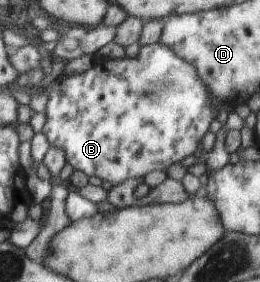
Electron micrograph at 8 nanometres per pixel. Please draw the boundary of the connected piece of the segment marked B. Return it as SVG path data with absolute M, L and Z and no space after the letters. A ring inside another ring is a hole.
M160 43L141 46L134 58L97 60L86 72L57 79L46 92L46 122L42 132L49 145L64 150L66 162L76 171L85 172L89 177L98 176L115 185L153 170L166 173L172 164L194 154L219 112L212 104L212 92L200 82L194 66L188 66L187 61Z

